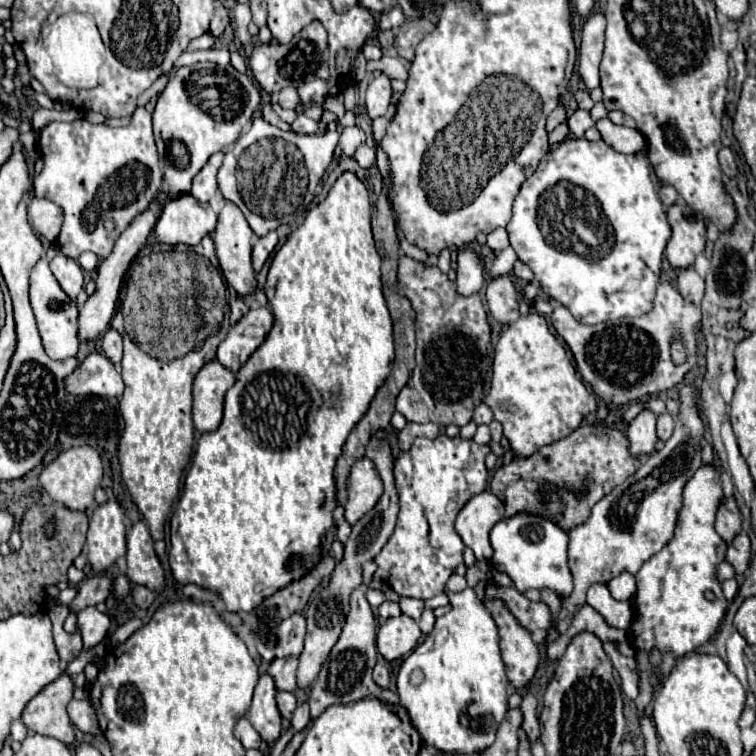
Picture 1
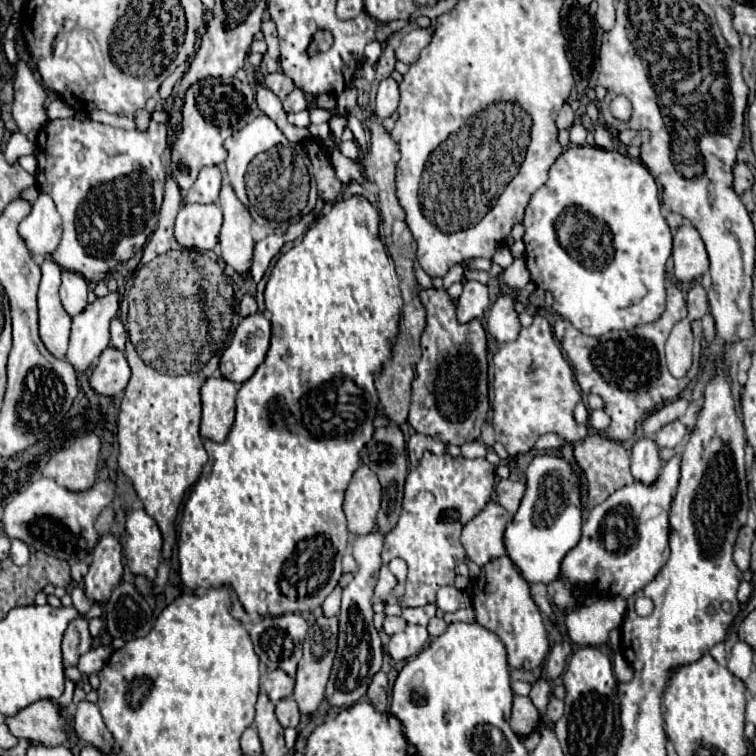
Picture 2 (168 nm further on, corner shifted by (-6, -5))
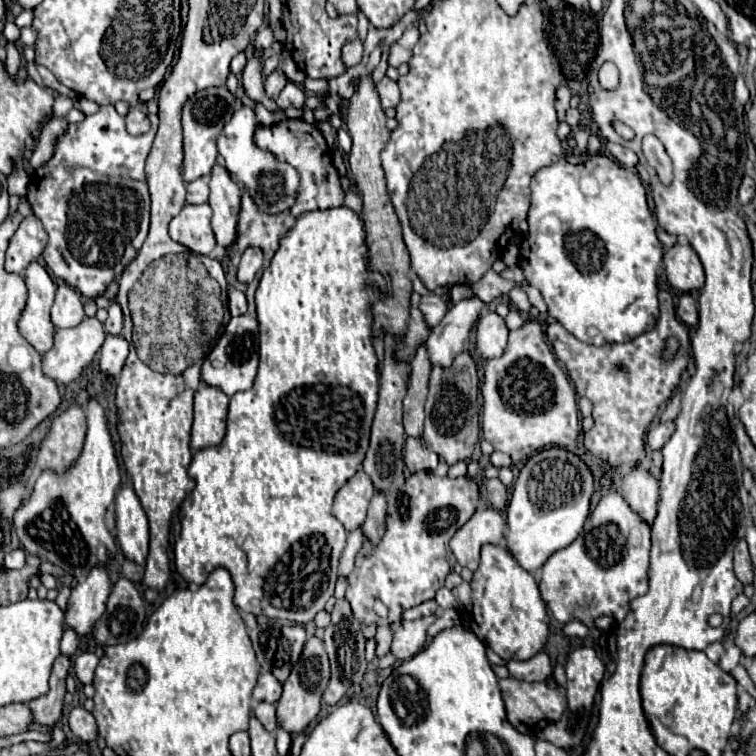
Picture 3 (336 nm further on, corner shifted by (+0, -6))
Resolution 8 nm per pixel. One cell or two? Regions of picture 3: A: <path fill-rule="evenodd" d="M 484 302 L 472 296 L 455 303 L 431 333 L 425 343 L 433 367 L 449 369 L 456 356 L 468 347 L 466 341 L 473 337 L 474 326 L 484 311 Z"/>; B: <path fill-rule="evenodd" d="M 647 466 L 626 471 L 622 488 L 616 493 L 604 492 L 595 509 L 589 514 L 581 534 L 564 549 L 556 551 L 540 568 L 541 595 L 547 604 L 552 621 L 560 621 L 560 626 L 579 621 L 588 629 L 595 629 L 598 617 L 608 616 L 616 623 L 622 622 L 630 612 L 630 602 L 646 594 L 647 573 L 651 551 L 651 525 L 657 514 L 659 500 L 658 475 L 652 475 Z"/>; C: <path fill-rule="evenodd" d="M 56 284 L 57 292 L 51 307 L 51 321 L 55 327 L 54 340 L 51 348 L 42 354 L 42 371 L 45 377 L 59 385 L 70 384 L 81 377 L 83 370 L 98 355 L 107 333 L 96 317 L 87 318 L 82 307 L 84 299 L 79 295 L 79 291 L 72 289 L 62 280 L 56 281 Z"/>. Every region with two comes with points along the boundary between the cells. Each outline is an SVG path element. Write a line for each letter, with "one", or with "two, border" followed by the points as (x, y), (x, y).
A: one
B: two, border (619, 489), (625, 502), (650, 526)
C: two, border (86, 318), (75, 326), (57, 328), (55, 330)

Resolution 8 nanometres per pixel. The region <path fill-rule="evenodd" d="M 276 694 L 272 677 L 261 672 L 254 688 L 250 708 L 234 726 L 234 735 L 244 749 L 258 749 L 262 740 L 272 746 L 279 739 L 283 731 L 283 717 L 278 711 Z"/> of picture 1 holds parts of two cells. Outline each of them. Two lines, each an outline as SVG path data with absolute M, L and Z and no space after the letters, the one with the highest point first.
M261 672L254 688L250 708L245 715L258 731L261 739L270 746L279 739L283 731L283 717L278 711L276 694L277 690L272 677Z
M246 716L241 717L238 723L234 726L234 735L240 743L242 743L244 749L258 749L262 743L262 739L258 734L258 731L254 729L250 724L250 720Z

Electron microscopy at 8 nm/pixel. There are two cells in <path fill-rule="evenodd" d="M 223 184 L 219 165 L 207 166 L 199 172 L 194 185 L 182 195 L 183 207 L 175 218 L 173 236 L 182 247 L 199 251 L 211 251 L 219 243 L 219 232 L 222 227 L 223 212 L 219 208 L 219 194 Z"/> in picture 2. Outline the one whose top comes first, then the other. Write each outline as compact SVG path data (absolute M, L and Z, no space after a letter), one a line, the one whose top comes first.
M219 165L204 167L196 177L194 185L183 193L183 205L191 203L217 205L222 184L222 172Z
M218 204L183 205L175 218L174 239L181 247L211 251L219 243L222 215Z

